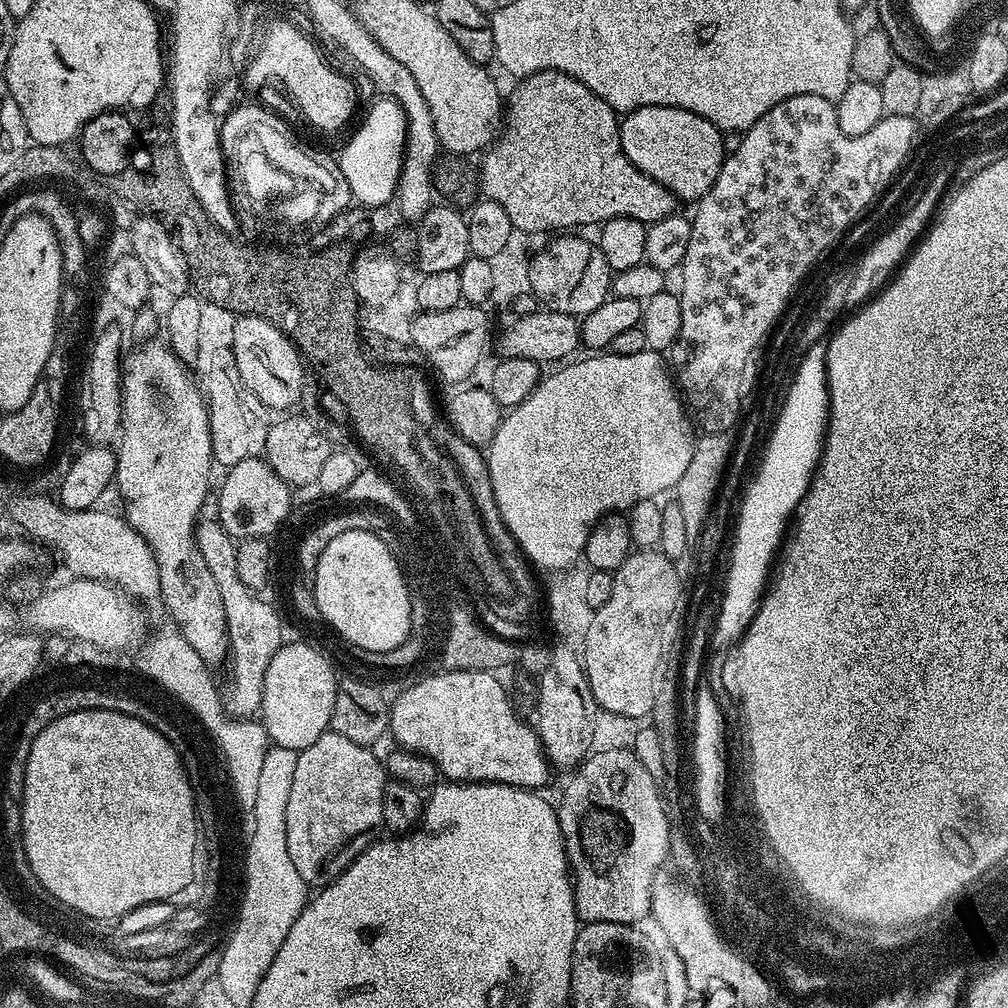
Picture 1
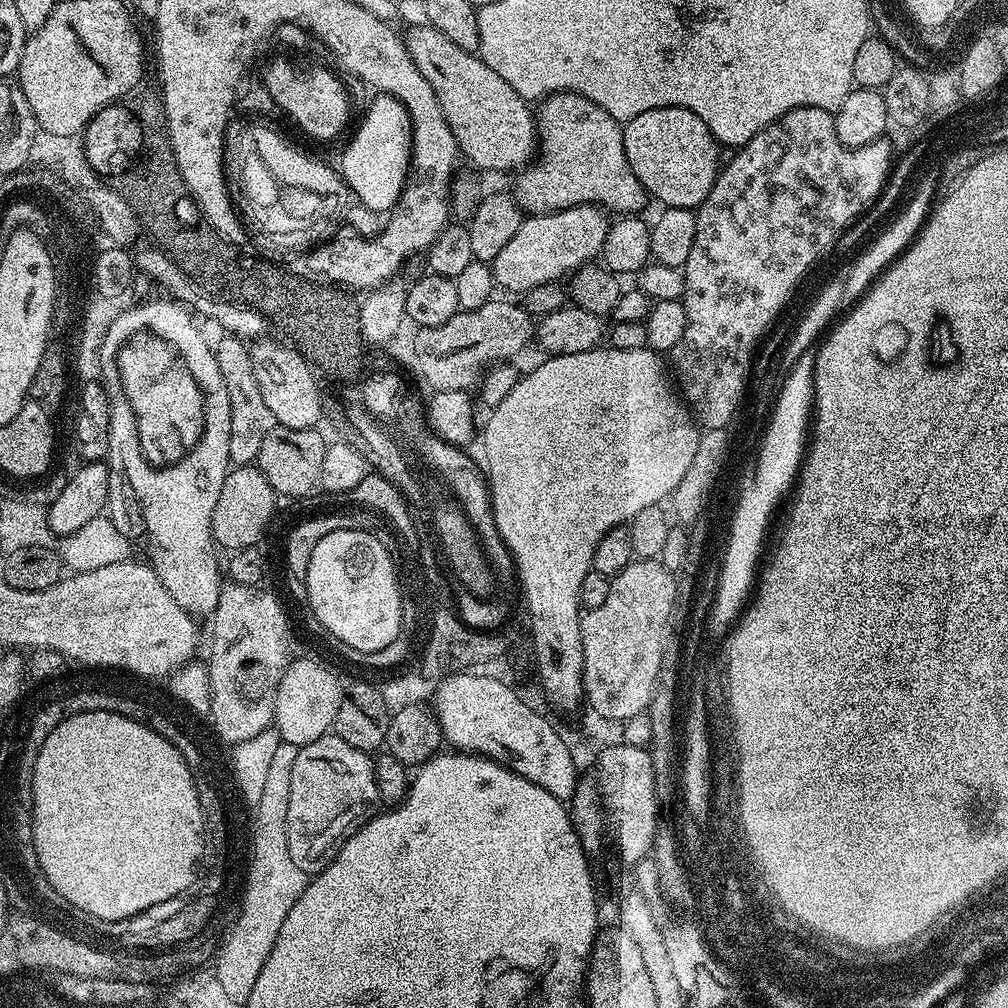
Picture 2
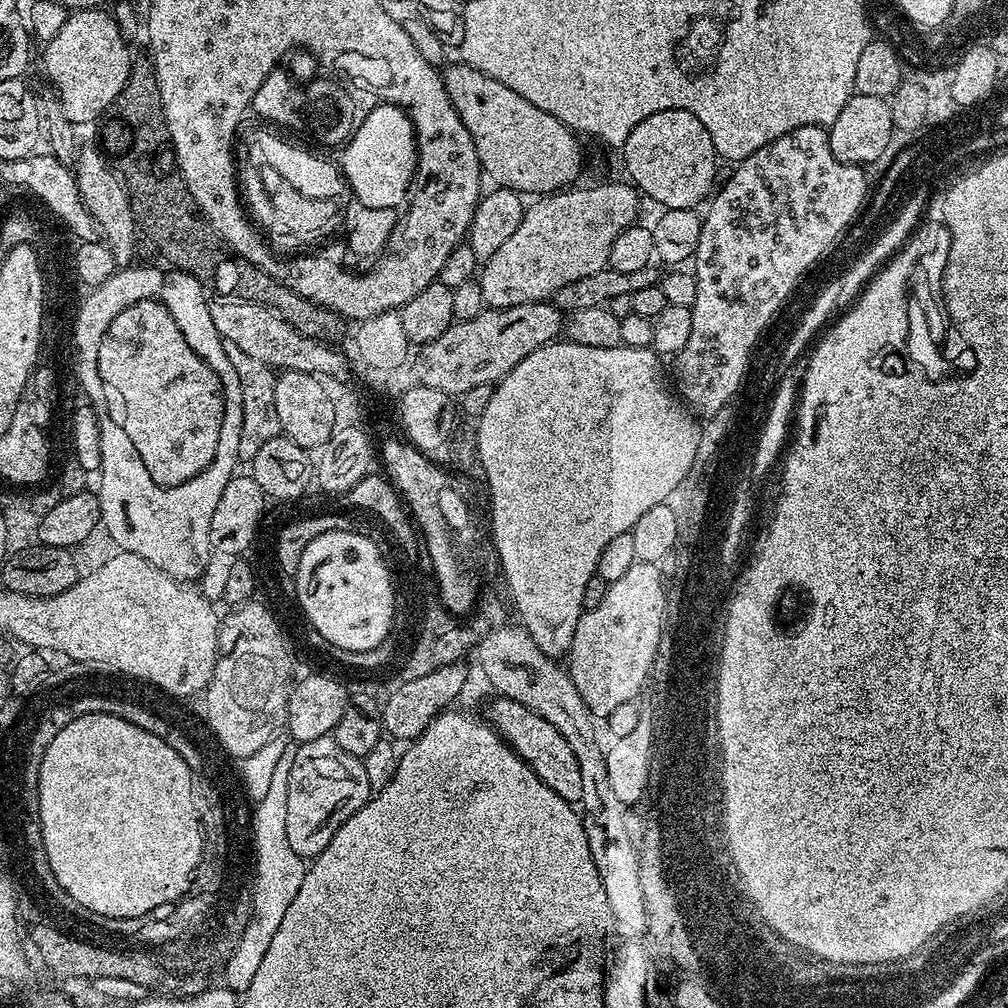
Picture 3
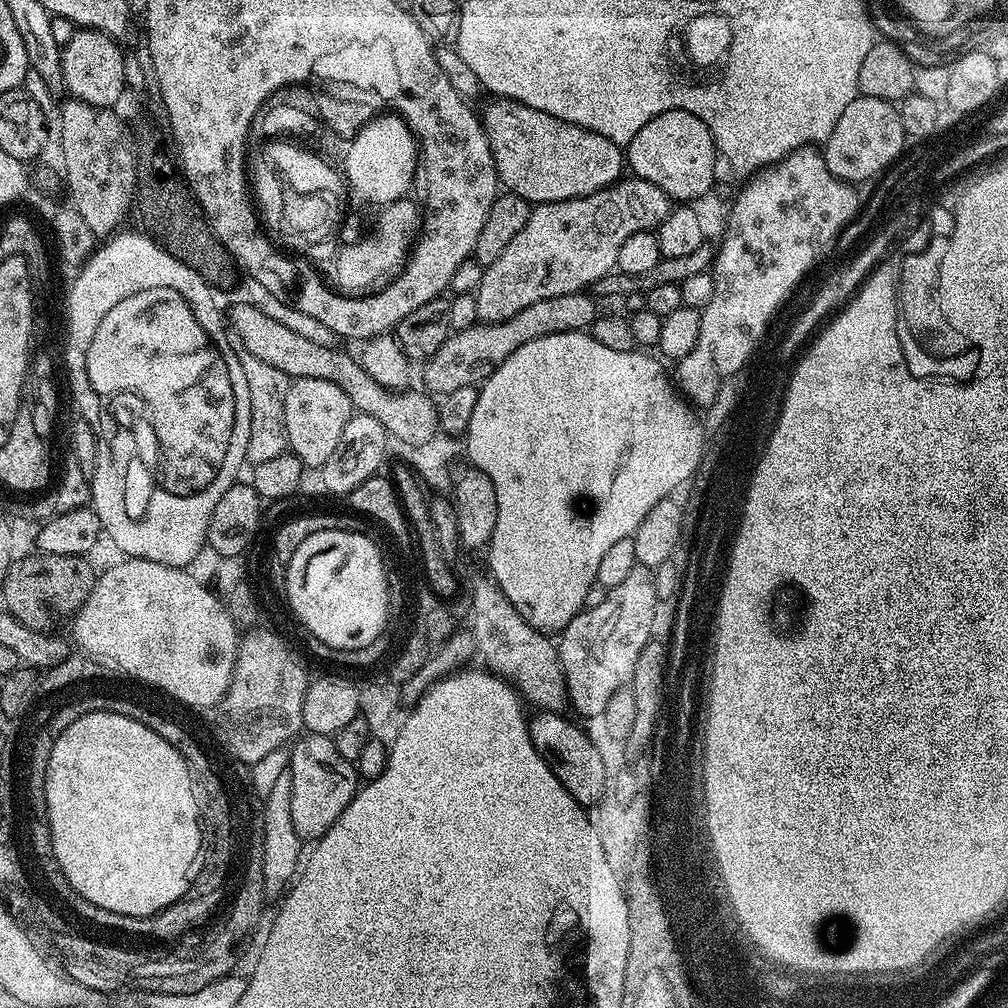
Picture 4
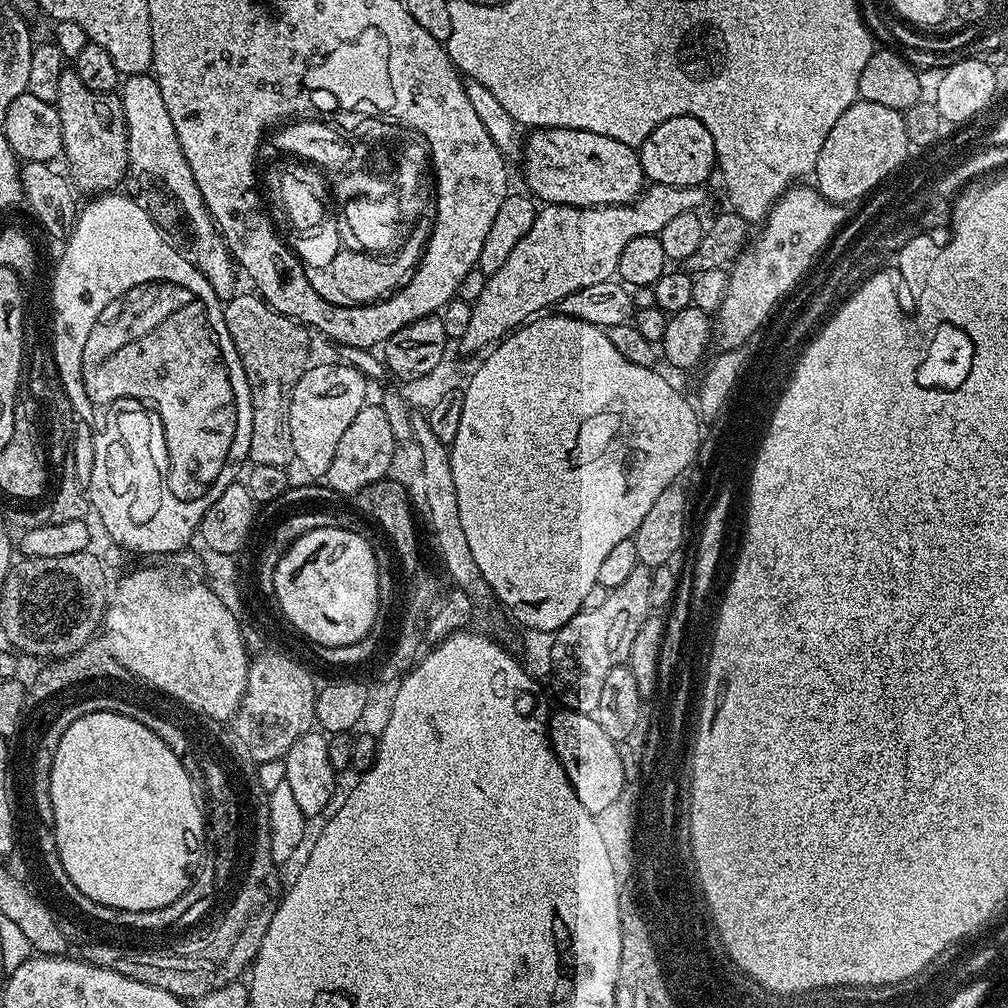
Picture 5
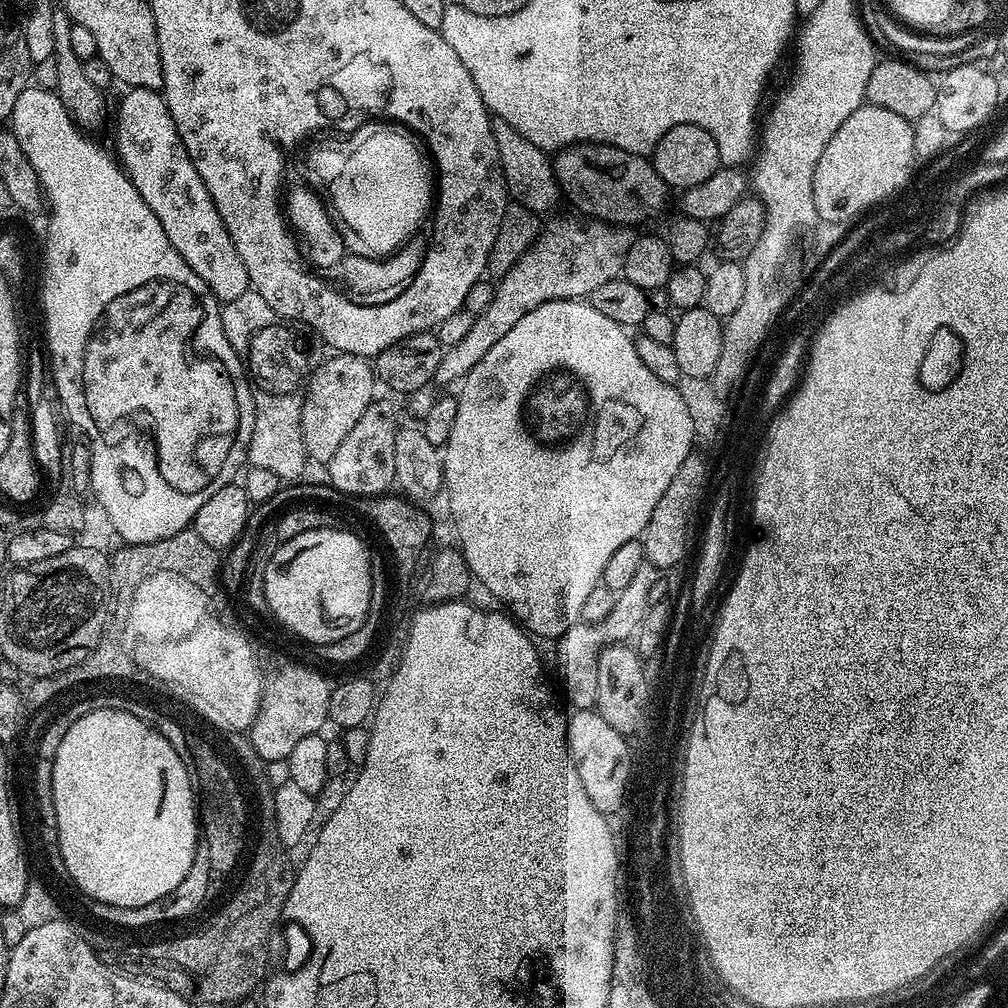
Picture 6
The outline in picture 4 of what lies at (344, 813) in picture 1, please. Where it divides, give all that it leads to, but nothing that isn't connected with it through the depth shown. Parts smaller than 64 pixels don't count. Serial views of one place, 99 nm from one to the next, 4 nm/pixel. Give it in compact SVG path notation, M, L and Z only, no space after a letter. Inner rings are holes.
M308 734L291 745L288 773L292 776L290 818L294 818L294 830L301 841L315 842L326 834L326 830L330 830L330 826L334 826L338 814L346 810L358 791L358 777L353 761L338 754L333 737Z

